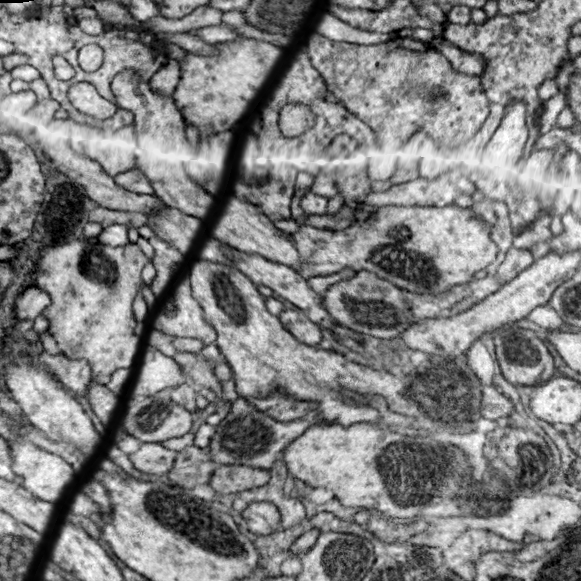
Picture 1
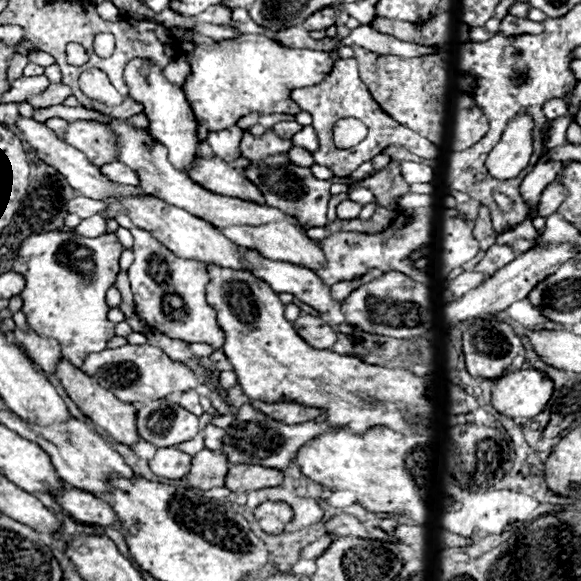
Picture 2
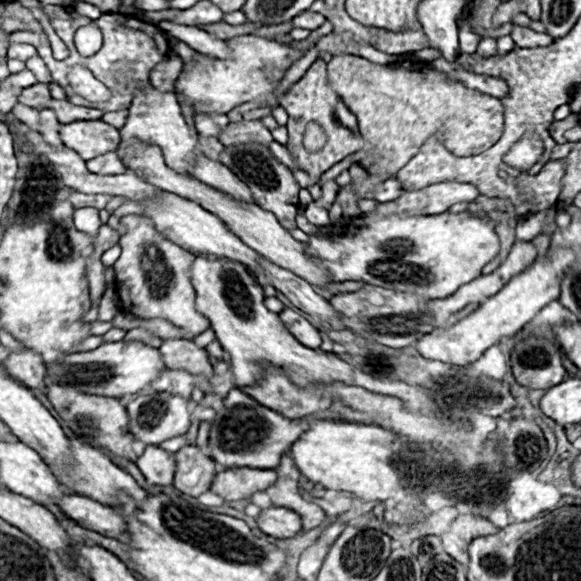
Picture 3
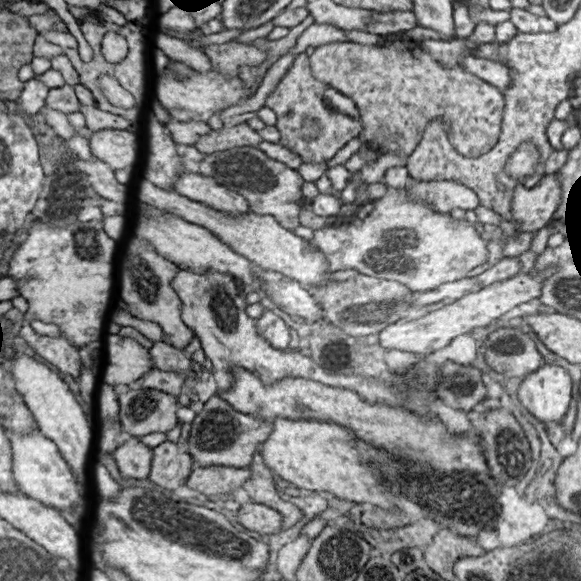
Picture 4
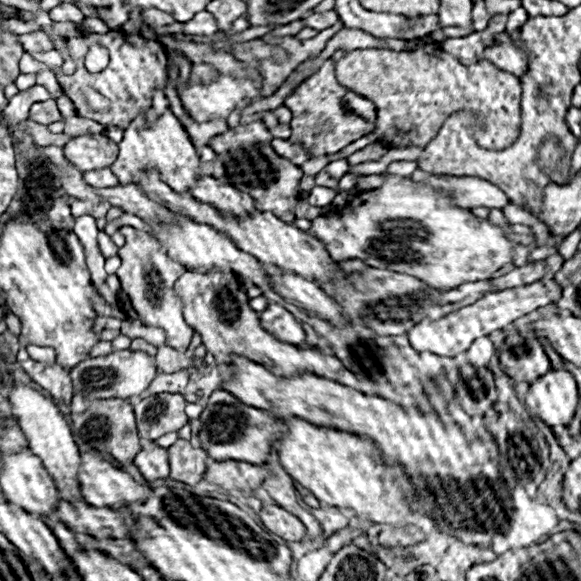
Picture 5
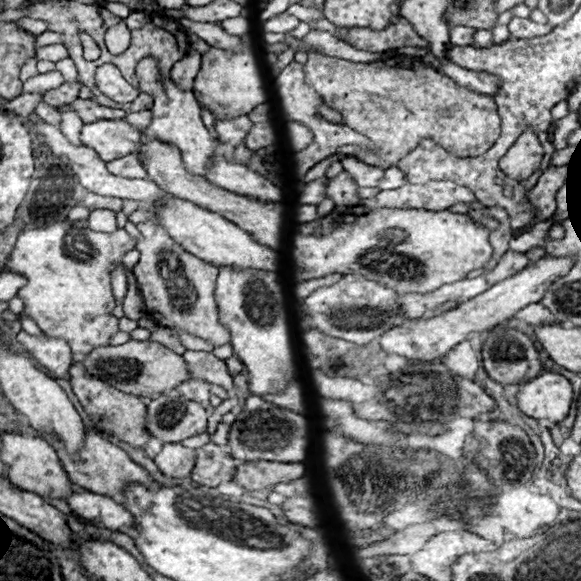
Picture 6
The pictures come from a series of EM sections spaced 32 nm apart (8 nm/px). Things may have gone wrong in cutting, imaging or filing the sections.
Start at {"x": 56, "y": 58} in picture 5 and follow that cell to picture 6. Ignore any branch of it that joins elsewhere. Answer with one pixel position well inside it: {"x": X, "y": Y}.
{"x": 44, "y": 39}

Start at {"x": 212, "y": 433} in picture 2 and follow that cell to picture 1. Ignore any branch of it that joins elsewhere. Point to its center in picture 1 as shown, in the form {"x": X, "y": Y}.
{"x": 203, "y": 438}

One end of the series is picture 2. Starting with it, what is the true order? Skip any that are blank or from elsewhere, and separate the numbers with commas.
2, 1, 6, 3, 4, 5

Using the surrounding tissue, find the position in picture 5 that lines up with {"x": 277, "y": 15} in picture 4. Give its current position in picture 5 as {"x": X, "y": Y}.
{"x": 305, "y": 16}

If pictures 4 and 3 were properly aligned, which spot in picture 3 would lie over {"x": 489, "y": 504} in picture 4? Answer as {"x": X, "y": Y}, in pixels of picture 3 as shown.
{"x": 503, "y": 488}

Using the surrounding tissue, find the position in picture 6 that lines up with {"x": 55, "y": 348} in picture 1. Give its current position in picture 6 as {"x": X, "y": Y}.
{"x": 33, "y": 326}

